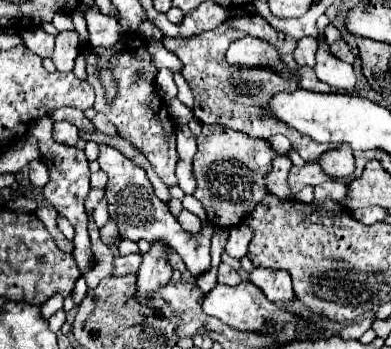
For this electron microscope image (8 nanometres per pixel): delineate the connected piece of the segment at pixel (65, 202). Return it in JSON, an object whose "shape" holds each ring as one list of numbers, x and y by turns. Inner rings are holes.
{"shape":[[40,117,40,119,34,119,30,123,30,131,32,135,38,139,38,145,40,145,40,155,42,155,42,161,46,163,48,167,48,173,50,173,50,183,42,189,42,195,46,197,46,201,58,209,60,215,64,215,76,229,76,237,74,237,74,259,80,267,82,273,90,271,92,269,92,249,90,249,90,237,86,233,86,227,88,227,88,215,84,211,84,197,88,195,90,191,90,169,88,169,88,159,84,155,82,149,78,147,68,147,68,145,60,145,60,143,52,143,52,119,48,117]]}

